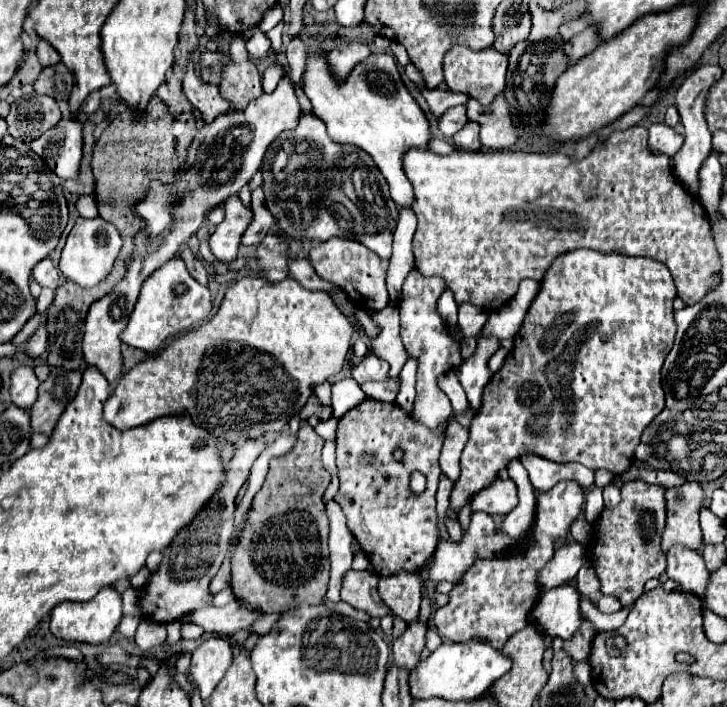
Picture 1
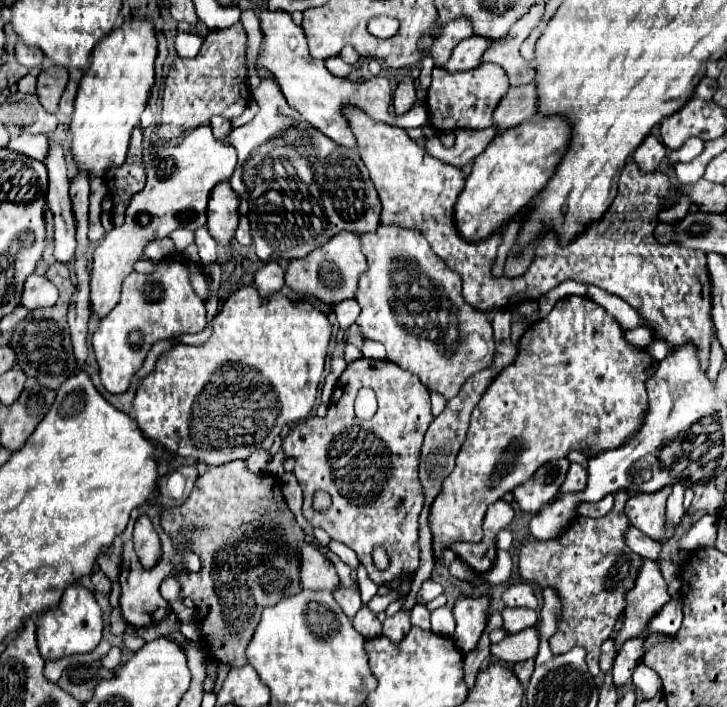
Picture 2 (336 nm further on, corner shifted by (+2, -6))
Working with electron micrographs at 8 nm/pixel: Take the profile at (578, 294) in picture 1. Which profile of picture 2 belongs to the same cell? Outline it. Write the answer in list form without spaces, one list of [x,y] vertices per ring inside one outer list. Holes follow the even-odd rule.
[[[563,298],[545,318],[533,322],[517,344],[513,364],[505,366],[497,378],[493,378],[473,410],[467,438],[457,454],[455,470],[445,478],[443,490],[431,506],[429,528],[433,536],[431,546],[435,566],[443,566],[443,552],[451,544],[461,540],[479,542],[483,538],[481,522],[487,506],[503,498],[505,492],[527,482],[543,462],[567,458],[573,450],[593,458],[633,438],[641,428],[649,402],[647,380],[657,372],[657,366],[659,360],[655,360],[645,348],[627,342],[621,324],[591,298]]]

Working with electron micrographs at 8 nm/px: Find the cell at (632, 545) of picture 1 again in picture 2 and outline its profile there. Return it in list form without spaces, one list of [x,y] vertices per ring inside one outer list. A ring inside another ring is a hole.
[[[623,490],[615,494],[615,506],[601,518],[575,518],[573,524],[555,540],[535,540],[521,548],[519,572],[527,582],[535,582],[541,588],[553,586],[563,600],[563,620],[559,630],[549,638],[553,654],[565,654],[573,646],[587,650],[587,666],[593,676],[599,676],[601,644],[613,632],[619,614],[625,610],[625,594],[637,580],[643,558],[633,554],[625,542],[625,530],[629,520],[623,514],[623,506],[629,494]]]

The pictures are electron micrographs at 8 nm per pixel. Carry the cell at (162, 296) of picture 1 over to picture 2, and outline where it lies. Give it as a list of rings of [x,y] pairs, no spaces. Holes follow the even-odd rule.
[[[181,254],[165,260],[163,266],[153,274],[129,274],[123,282],[119,304],[101,320],[93,334],[93,350],[103,386],[113,394],[125,392],[155,342],[179,334],[201,332],[205,324],[205,304],[189,282],[189,270]]]

